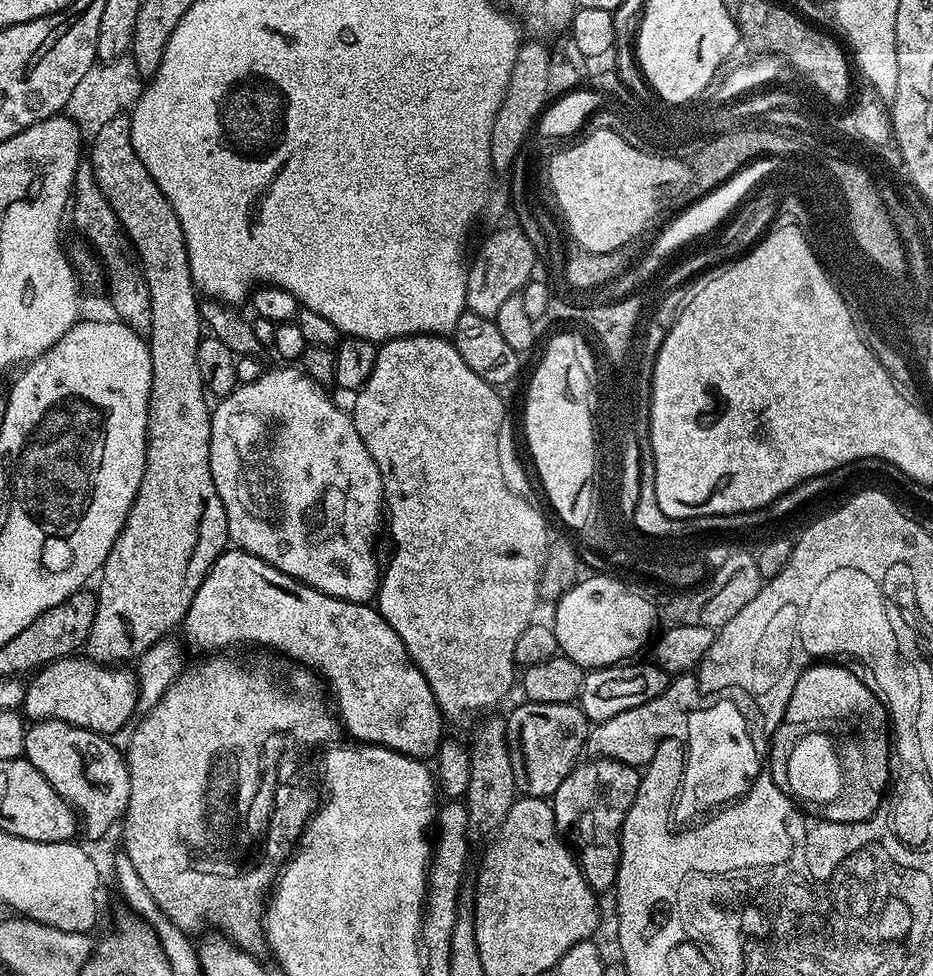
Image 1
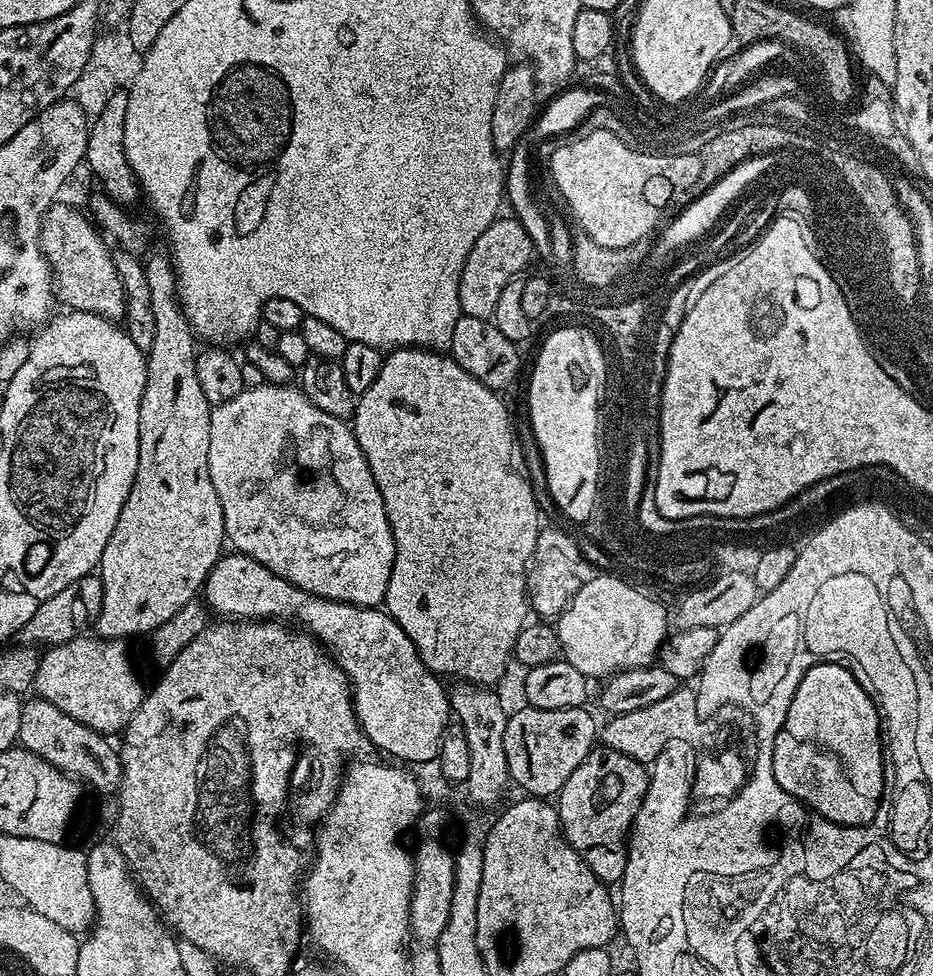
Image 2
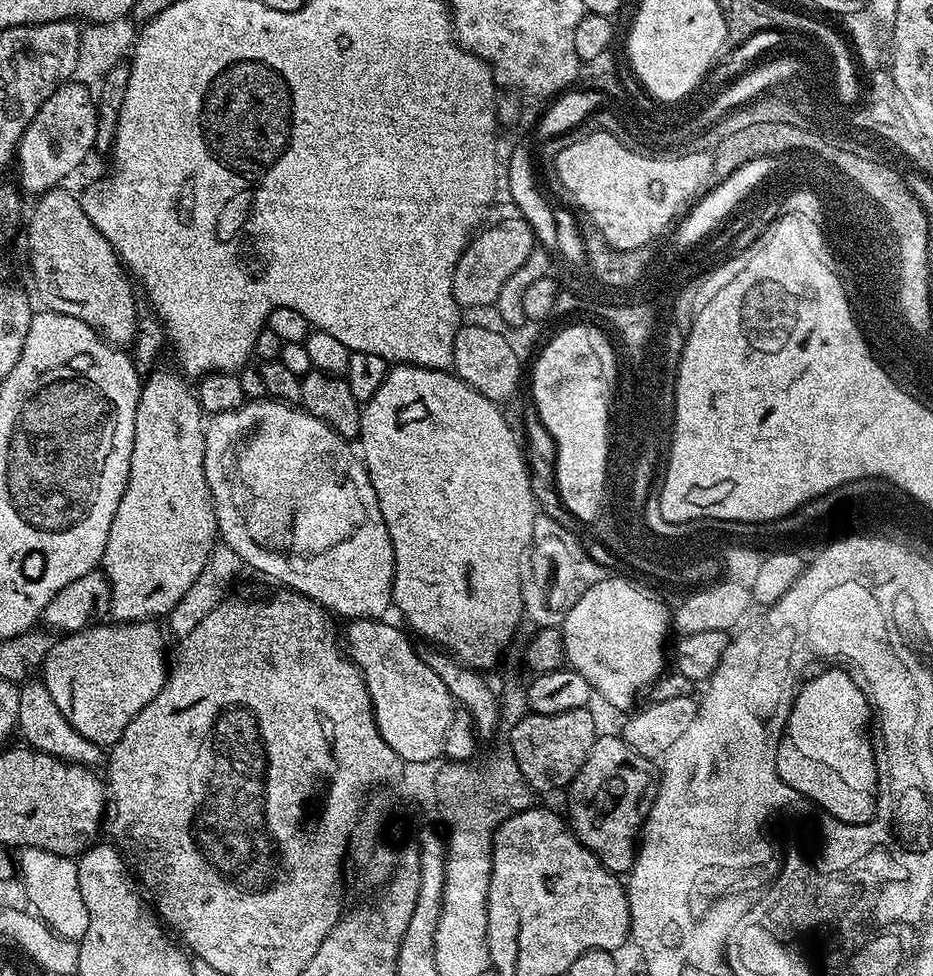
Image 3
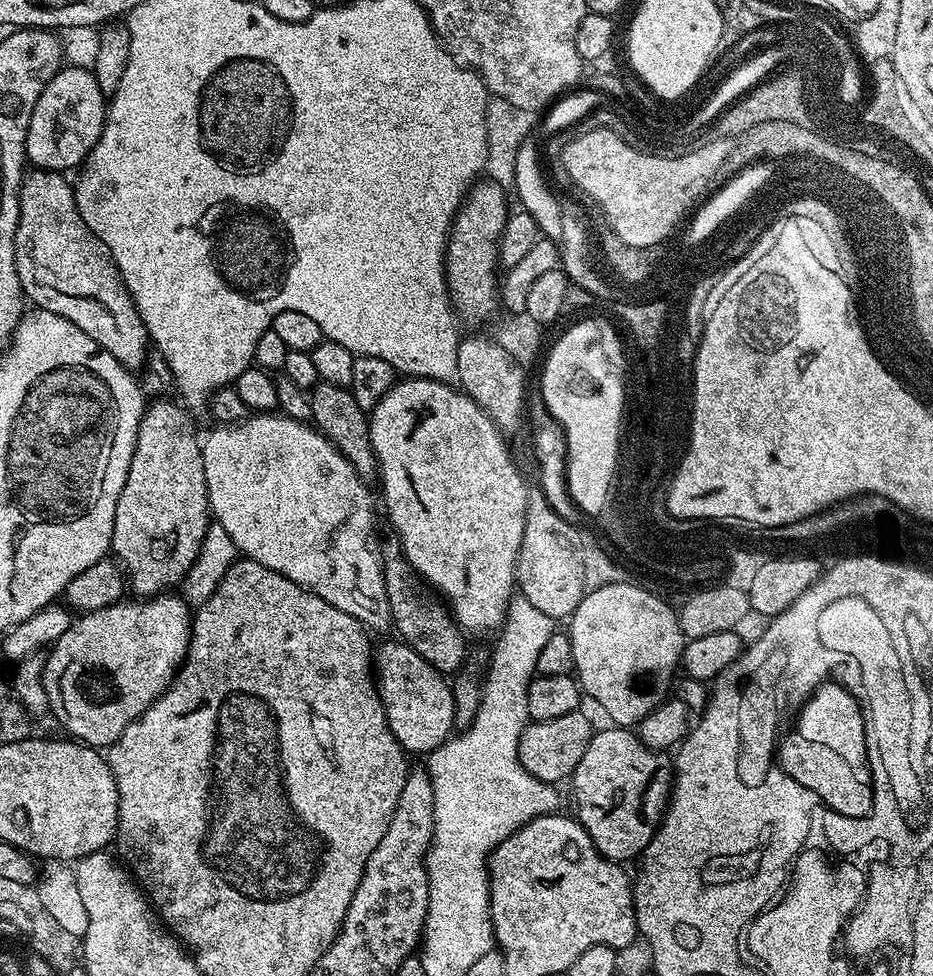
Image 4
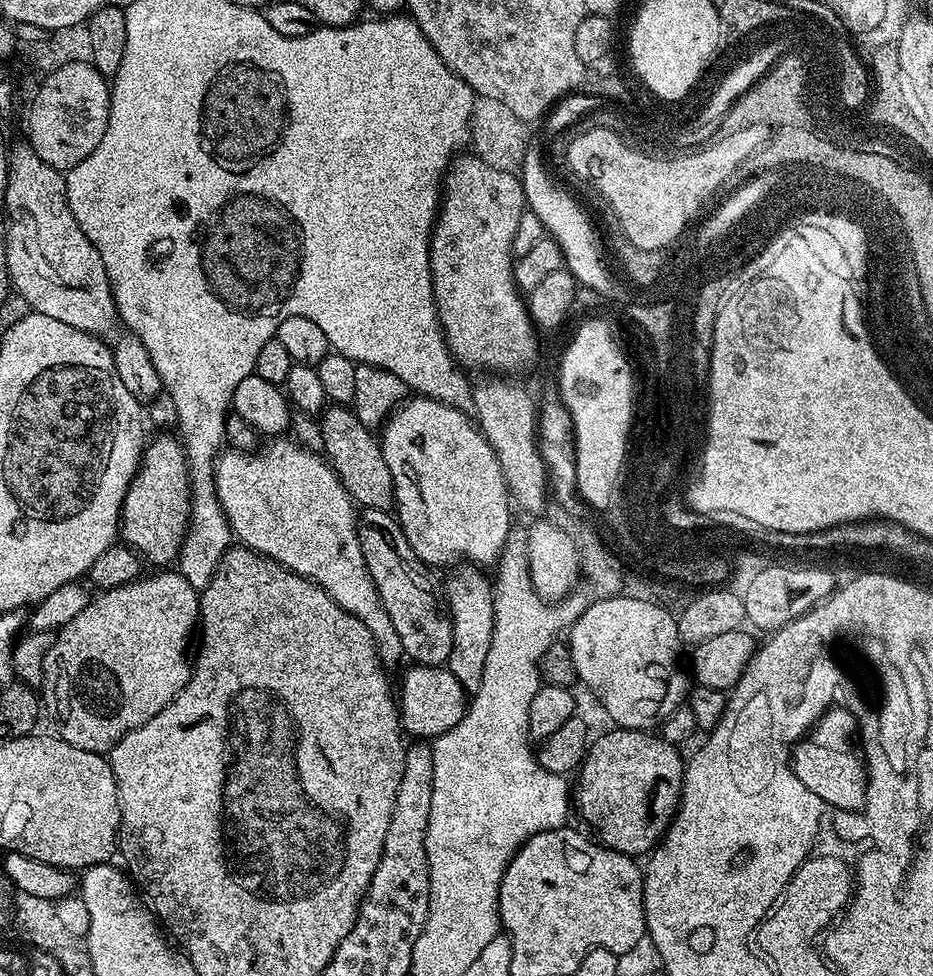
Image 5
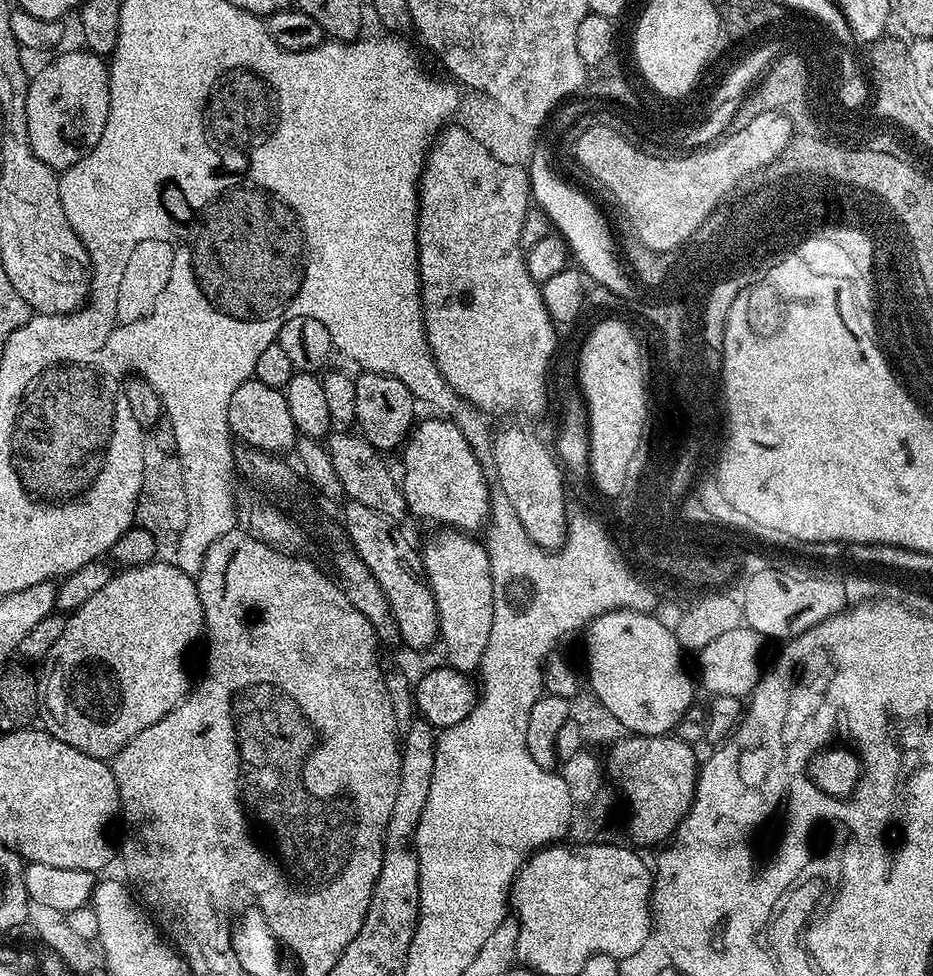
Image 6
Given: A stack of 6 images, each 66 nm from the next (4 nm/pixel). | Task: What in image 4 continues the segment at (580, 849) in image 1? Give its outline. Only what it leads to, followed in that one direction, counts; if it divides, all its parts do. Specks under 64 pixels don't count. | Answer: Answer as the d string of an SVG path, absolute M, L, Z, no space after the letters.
M607 726L593 731L582 760L570 777L572 800L576 803L575 819L590 834L594 846L607 860L635 861L648 848L648 843L656 837L656 829L664 818L670 803L674 783L674 764L663 751L647 748L639 735L628 726Z

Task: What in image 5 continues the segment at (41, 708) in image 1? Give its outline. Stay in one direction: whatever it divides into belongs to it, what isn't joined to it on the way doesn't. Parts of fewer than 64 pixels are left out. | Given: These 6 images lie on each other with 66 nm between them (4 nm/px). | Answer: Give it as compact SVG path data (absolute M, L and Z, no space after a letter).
M160 570L157 576L145 575L143 578L137 578L130 581L129 584L120 585L117 588L108 591L101 591L99 594L93 595L88 601L86 610L82 610L82 614L78 614L72 621L66 622L64 628L56 632L56 641L54 646L50 646L50 654L46 654L46 662L44 663L44 683L42 685L42 704L52 715L52 720L56 723L55 731L60 739L70 742L70 746L78 746L78 750L90 750L107 754L112 751L113 746L119 742L126 734L130 734L130 730L134 730L138 726L142 726L150 718L154 718L154 714L158 714L158 710L165 708L168 703L175 698L186 685L190 675L190 660L184 657L184 651L188 648L188 639L193 639L194 633L198 628L200 618L200 597L198 589L190 586L187 575L183 571L168 572L172 570Z

